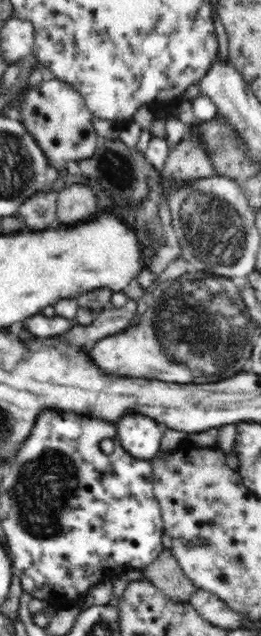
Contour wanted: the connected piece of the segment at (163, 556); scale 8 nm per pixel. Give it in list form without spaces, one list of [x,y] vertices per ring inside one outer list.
[[[164,549],[142,571],[148,581],[156,588],[165,591],[177,602],[188,602],[189,598],[196,592],[197,587],[183,574],[176,557],[169,549]]]

